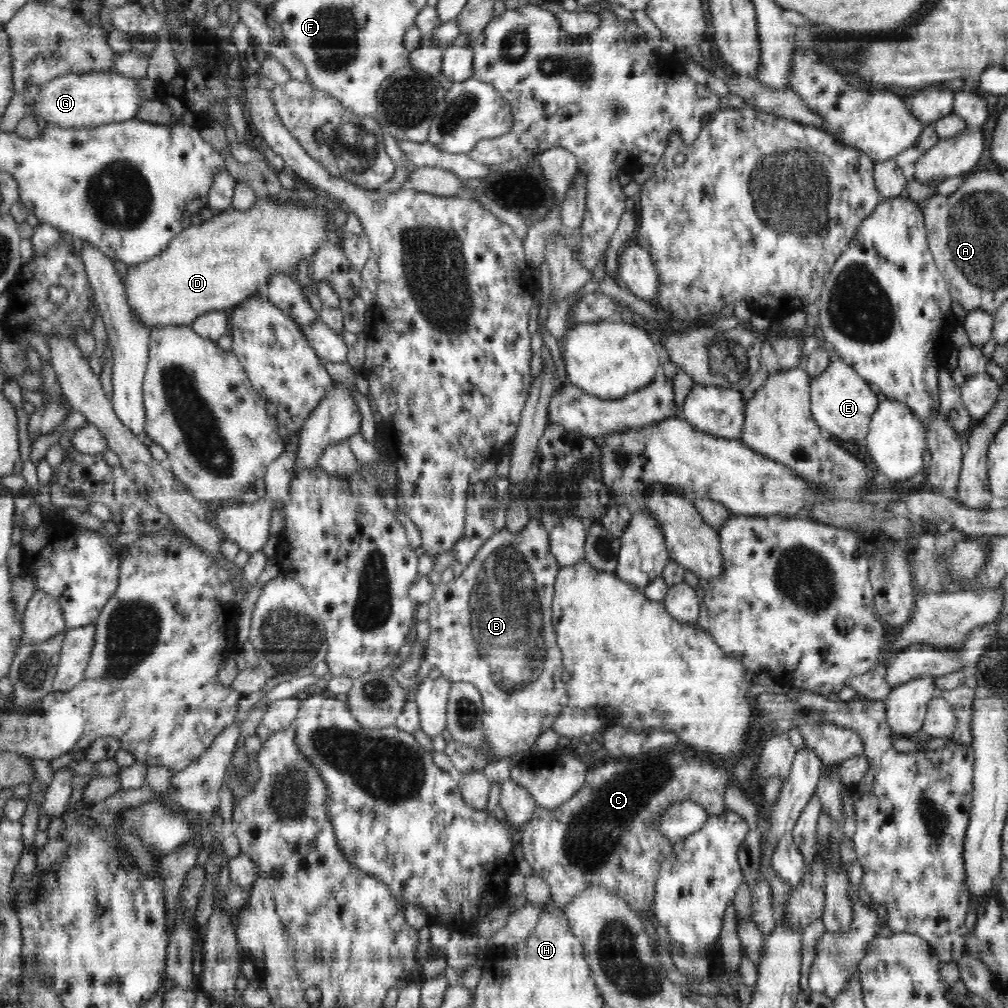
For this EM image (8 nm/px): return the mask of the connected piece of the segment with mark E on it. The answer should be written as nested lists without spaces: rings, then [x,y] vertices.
[[[831,347],[829,349],[831,349],[828,352],[830,363],[810,382],[811,415],[827,435],[834,435],[845,441],[863,443],[869,431],[871,416],[875,413],[880,400],[870,389],[868,382],[844,362]]]

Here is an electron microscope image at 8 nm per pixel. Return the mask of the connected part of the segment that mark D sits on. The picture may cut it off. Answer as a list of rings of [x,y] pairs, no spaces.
[[[319,193],[317,200],[301,203],[295,198],[276,199],[258,197],[248,210],[234,208],[213,216],[200,225],[188,225],[172,242],[168,250],[137,265],[128,265],[121,281],[126,289],[126,300],[137,320],[148,327],[168,325],[188,325],[201,314],[211,310],[230,311],[253,294],[264,292],[268,279],[274,273],[289,276],[291,268],[297,267],[300,260],[308,260],[324,242],[329,242],[328,214],[338,208],[331,195]]]

